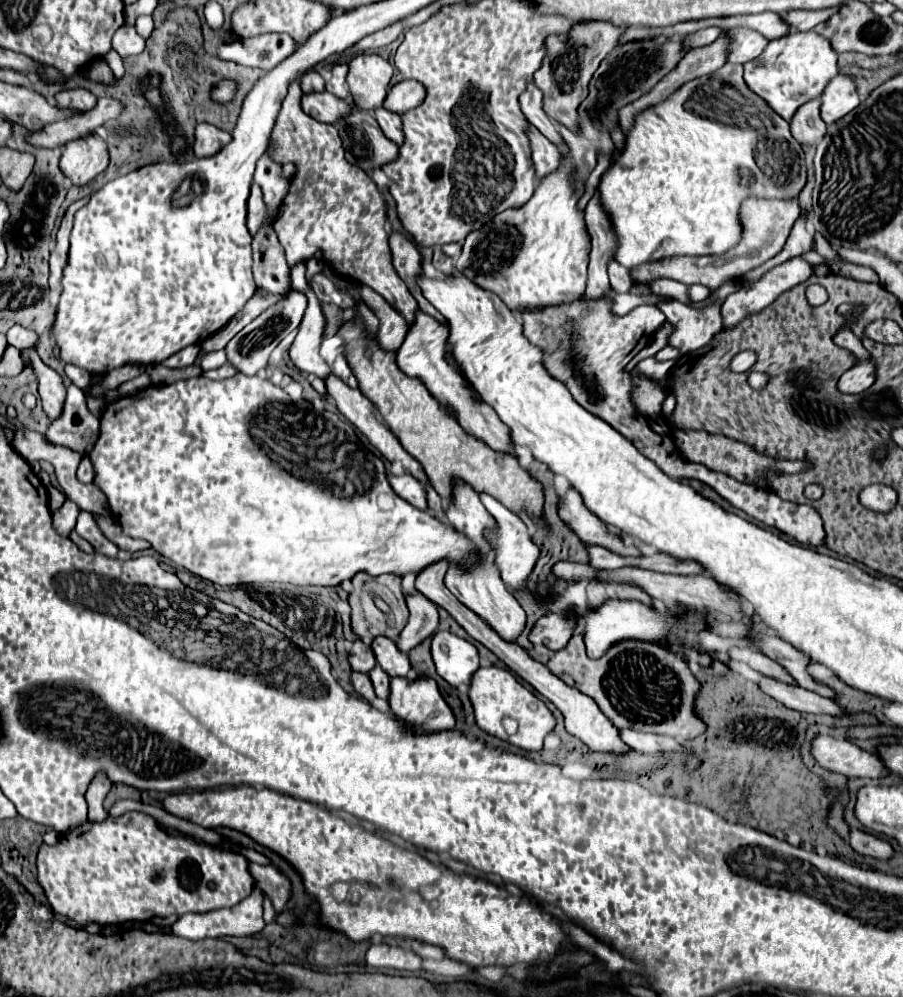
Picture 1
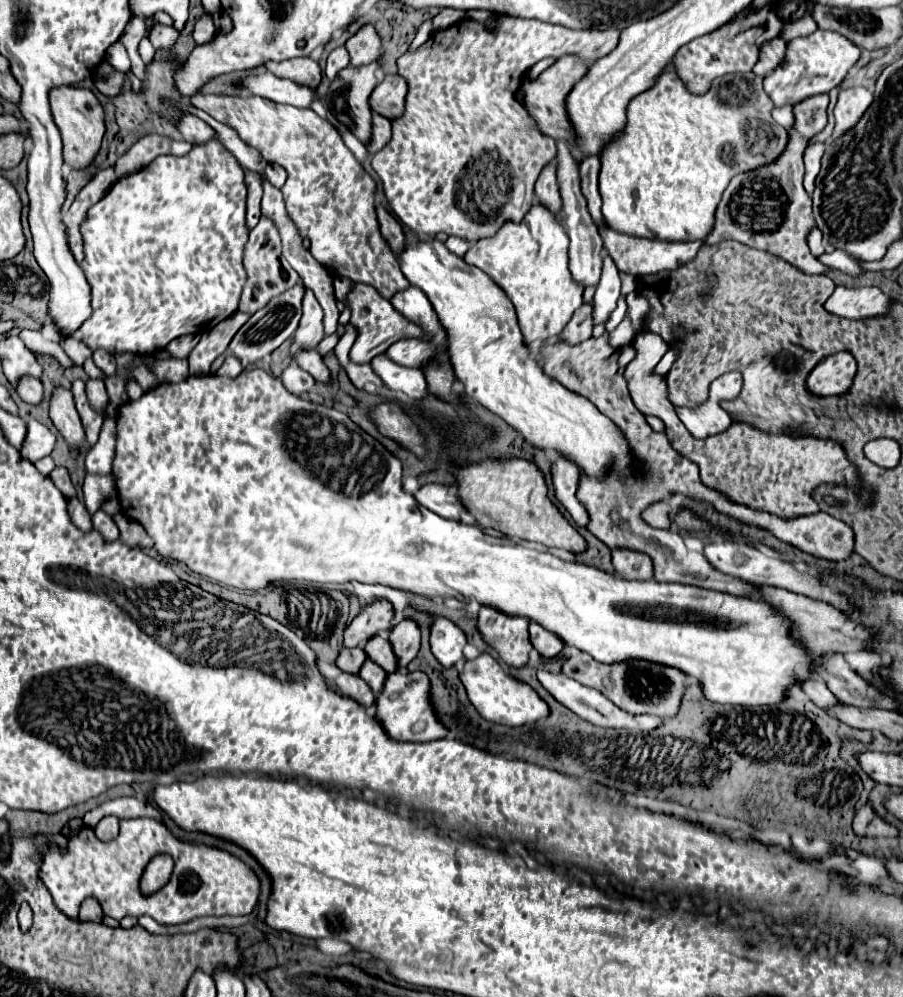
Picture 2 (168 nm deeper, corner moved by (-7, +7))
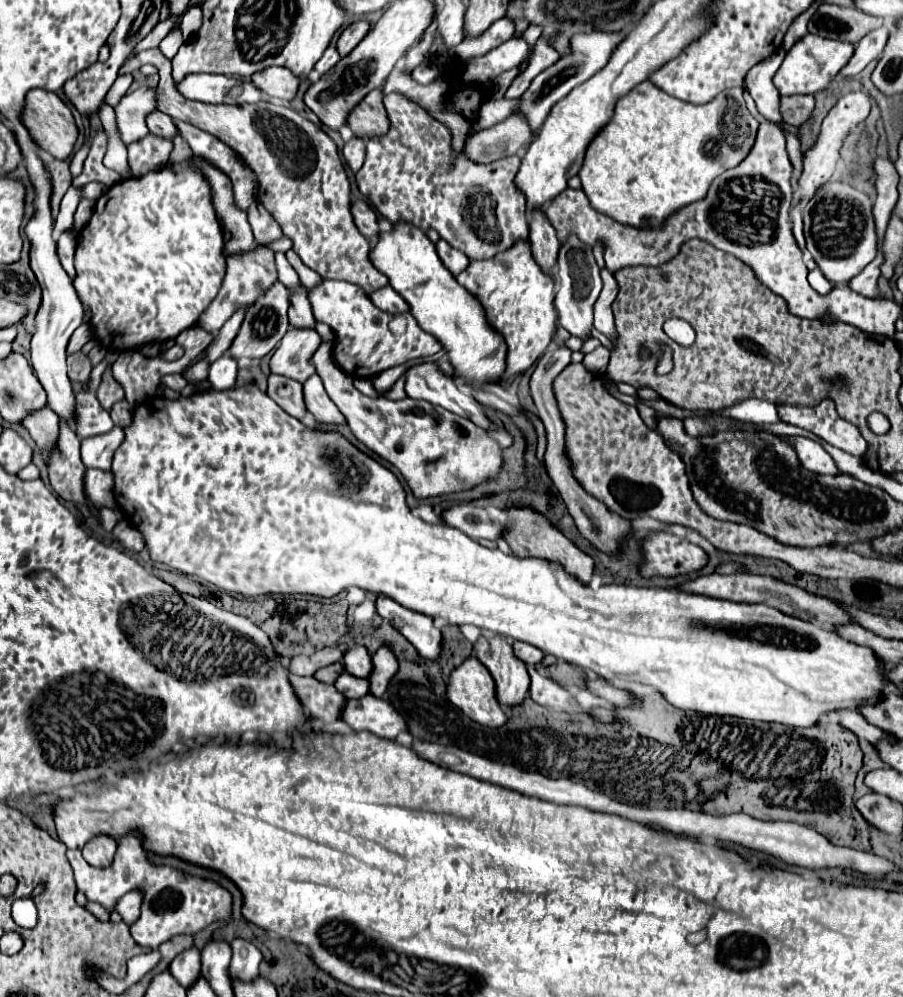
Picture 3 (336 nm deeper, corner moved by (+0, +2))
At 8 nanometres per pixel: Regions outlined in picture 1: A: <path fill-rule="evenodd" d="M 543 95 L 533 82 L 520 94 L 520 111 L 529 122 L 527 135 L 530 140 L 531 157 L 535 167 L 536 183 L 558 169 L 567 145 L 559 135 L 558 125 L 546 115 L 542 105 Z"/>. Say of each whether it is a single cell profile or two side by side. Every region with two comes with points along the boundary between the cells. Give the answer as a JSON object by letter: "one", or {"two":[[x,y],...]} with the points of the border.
{"A":{"two":[[530,125],[533,125],[555,145],[561,157]]}}

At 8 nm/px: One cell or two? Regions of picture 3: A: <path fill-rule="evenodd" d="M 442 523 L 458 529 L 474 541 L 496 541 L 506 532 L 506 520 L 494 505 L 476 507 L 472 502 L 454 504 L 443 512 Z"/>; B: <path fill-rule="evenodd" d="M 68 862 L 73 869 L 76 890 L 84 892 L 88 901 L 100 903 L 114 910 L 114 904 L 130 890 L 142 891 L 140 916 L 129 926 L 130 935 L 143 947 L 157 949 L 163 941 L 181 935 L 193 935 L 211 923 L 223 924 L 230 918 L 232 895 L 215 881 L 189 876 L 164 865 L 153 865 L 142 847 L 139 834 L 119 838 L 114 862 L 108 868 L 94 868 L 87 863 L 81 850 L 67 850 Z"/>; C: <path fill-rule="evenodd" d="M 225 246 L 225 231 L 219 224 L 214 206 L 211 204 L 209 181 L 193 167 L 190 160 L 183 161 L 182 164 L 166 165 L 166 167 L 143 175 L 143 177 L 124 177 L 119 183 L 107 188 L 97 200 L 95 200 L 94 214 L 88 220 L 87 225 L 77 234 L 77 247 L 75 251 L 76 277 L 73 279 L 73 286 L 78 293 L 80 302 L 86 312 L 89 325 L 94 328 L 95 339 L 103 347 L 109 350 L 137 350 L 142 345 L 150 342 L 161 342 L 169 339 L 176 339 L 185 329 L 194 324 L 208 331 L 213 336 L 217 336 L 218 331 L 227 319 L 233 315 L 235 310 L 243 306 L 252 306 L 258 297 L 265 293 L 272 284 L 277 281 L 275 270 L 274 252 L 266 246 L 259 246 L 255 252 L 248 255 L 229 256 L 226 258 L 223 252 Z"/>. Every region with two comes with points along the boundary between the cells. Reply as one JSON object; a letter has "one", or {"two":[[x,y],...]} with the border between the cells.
{"A":"one","B":"one","C":{"two":[[228,258],[217,293],[197,317],[195,323]]}}

